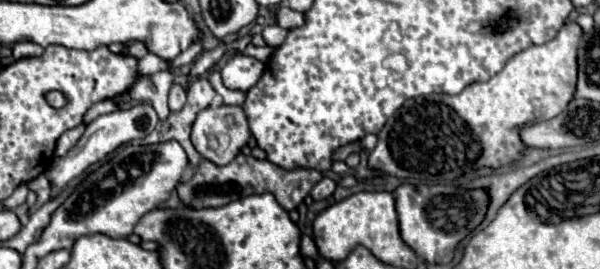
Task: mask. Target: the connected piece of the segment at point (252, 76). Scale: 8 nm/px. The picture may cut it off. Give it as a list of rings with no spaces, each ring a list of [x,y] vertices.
[[[234,54],[232,58],[228,58],[222,64],[220,74],[222,74],[222,82],[226,88],[248,92],[260,80],[262,68],[264,68],[264,64],[258,62],[256,58],[250,58],[244,54]]]

